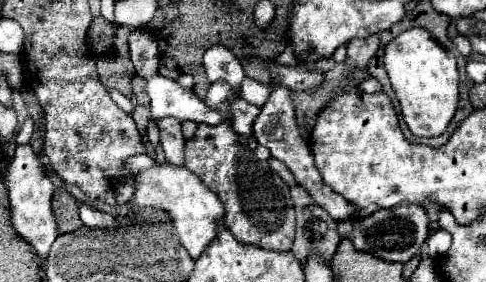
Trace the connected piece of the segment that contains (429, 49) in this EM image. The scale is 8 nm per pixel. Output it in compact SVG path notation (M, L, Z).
M412 27L384 47L384 67L410 131L418 137L442 135L458 107L458 69L454 53L446 51L428 29Z

